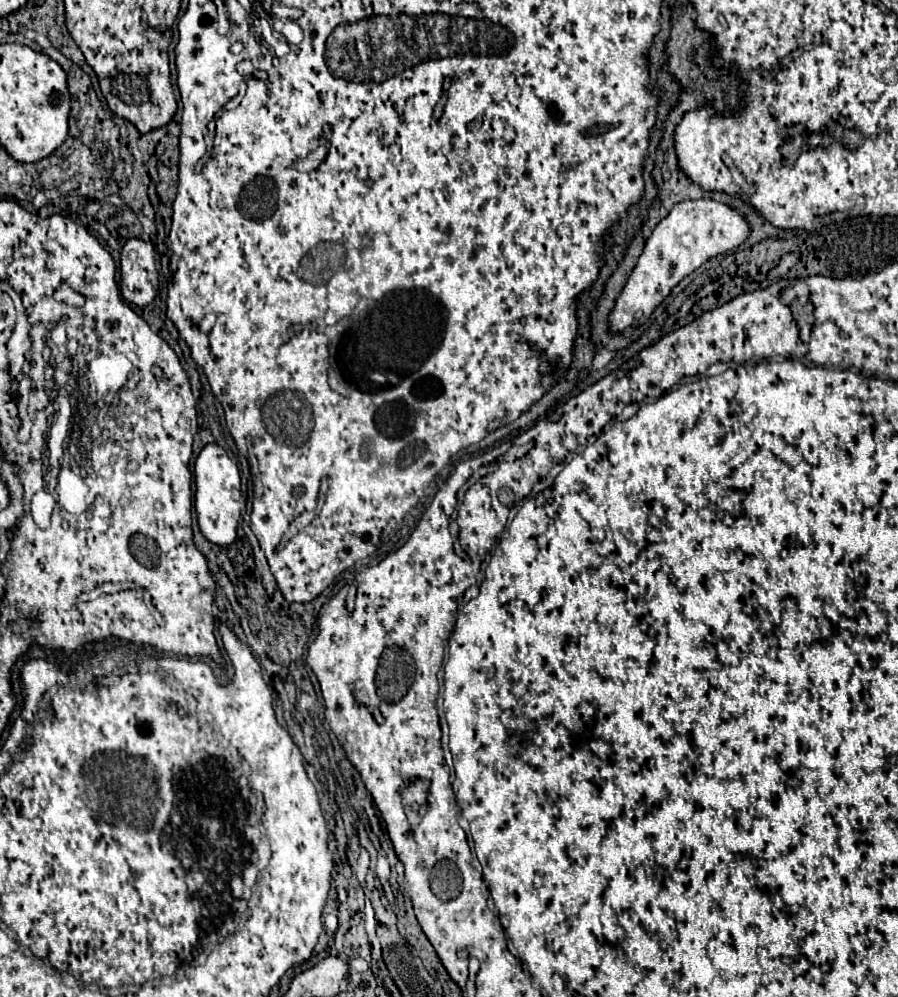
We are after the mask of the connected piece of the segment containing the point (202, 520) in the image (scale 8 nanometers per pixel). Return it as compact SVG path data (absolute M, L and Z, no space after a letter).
M208 443L196 463L194 463L194 509L198 517L198 527L202 535L214 545L230 545L236 539L236 527L240 521L240 473L236 463L226 455L226 451L216 445Z

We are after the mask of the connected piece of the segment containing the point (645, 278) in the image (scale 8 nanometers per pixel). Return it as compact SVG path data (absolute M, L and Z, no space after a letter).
M712 199L678 203L668 213L668 217L658 223L654 233L646 241L644 251L642 251L628 283L624 285L614 311L610 313L612 331L622 333L624 329L628 329L632 325L634 327L642 325L652 315L652 311L668 297L672 287L676 283L680 283L680 279L684 279L688 273L696 271L708 259L718 257L726 251L736 249L738 245L742 245L750 237L750 231L752 231L752 227L746 221L746 217L740 211L736 211L724 203L718 203Z

